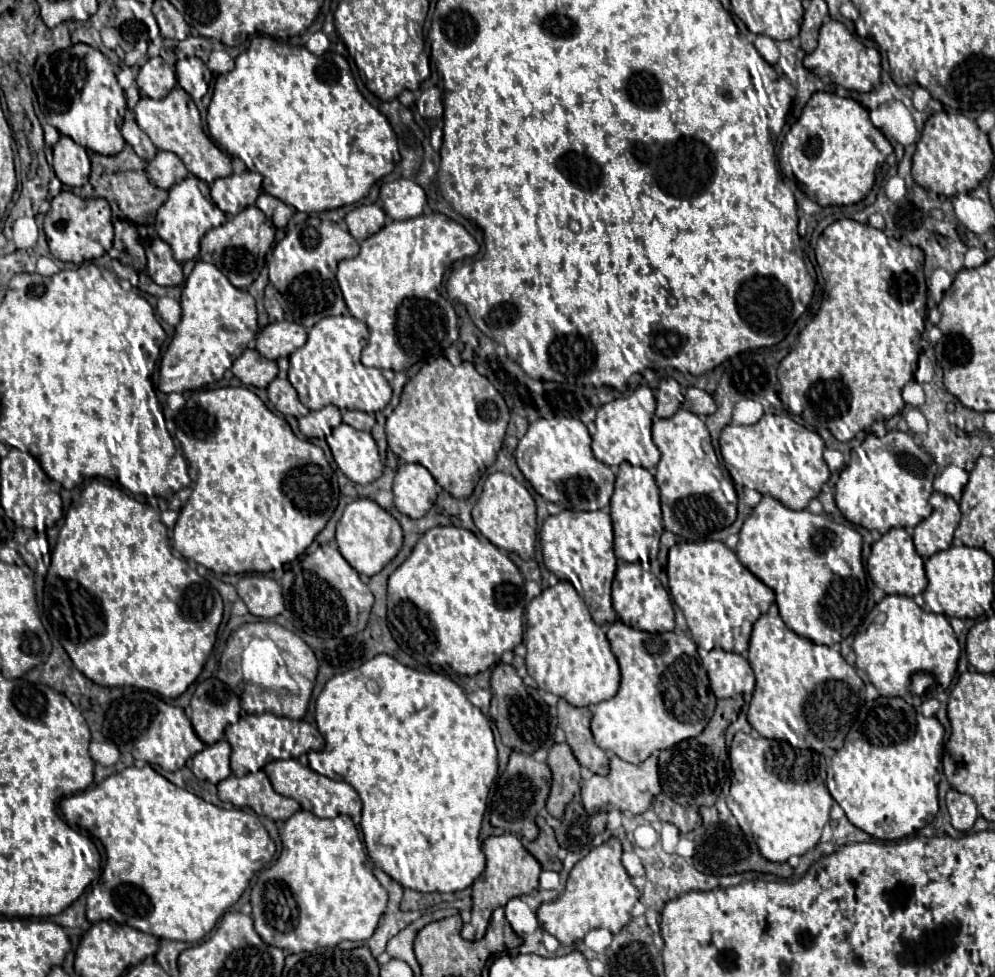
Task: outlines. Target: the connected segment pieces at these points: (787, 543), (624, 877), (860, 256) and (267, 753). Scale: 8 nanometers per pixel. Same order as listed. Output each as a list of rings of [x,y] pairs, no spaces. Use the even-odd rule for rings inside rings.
[[[762,496],[740,530],[736,556],[756,578],[774,590],[784,624],[798,636],[832,646],[848,638],[860,626],[866,614],[868,588],[862,566],[862,536],[854,528],[832,522],[828,514],[810,514],[808,510],[796,512],[782,506],[772,496]]]
[[[610,836],[602,846],[592,848],[572,868],[564,894],[556,902],[546,902],[538,908],[536,916],[542,930],[552,934],[564,946],[582,940],[594,928],[606,928],[612,934],[620,932],[630,922],[632,906],[640,898],[640,892],[632,884],[628,872],[624,870],[620,856],[622,856],[622,846],[614,836]]]
[[[844,218],[832,222],[820,236],[818,246],[816,246],[816,260],[820,266],[820,272],[826,280],[826,292],[824,292],[824,300],[822,306],[818,310],[818,314],[803,329],[798,338],[798,346],[780,362],[778,366],[778,382],[780,382],[780,400],[784,404],[784,408],[790,414],[800,416],[806,424],[820,428],[826,426],[840,442],[848,442],[852,440],[860,430],[868,432],[870,426],[876,420],[888,420],[896,414],[900,414],[904,410],[904,400],[902,400],[902,388],[914,378],[916,366],[918,362],[918,354],[920,354],[920,338],[924,332],[924,314],[926,314],[926,278],[924,278],[924,254],[922,250],[916,246],[912,246],[904,237],[894,238],[886,236],[883,230],[873,228],[868,224],[861,224],[856,220]]]
[[[246,714],[236,724],[228,726],[226,740],[232,746],[230,768],[236,776],[244,776],[248,772],[262,770],[272,760],[290,760],[298,758],[310,750],[322,750],[324,738],[314,724],[306,720],[290,720],[274,714]]]

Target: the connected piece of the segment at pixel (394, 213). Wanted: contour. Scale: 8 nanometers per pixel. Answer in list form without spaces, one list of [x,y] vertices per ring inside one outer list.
[[[398,178],[394,182],[386,182],[380,188],[380,200],[384,212],[392,220],[408,220],[422,214],[426,206],[424,190],[408,178]]]

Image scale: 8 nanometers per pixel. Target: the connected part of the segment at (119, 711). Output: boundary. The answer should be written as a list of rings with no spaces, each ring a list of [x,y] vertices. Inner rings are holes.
[[[132,686],[104,688],[104,692],[110,702],[106,706],[102,734],[108,742],[114,742],[120,752],[130,752],[134,758],[140,758],[152,766],[156,764],[162,770],[174,772],[184,768],[188,758],[192,758],[204,748],[204,742],[200,742],[200,738],[196,736],[184,710],[162,702],[158,694]]]

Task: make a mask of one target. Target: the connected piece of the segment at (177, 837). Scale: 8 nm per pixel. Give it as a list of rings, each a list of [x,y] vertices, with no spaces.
[[[152,766],[124,768],[94,788],[62,798],[60,810],[68,824],[90,832],[106,848],[102,884],[94,886],[87,897],[88,920],[114,920],[166,940],[202,940],[222,914],[238,902],[256,870],[266,866],[276,852],[274,842],[256,814],[236,808],[226,810],[204,802],[196,794],[174,786]]]

